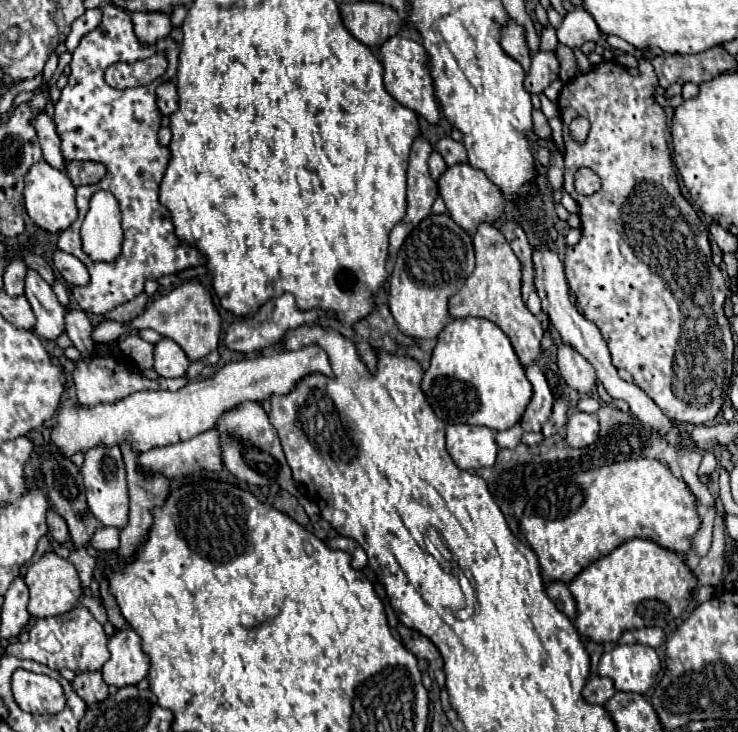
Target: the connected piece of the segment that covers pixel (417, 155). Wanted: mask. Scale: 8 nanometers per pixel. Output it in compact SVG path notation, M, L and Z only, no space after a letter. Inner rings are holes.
M417 137L411 145L409 169L407 169L407 215L389 233L389 251L395 257L403 239L411 229L431 213L431 205L437 199L437 183L429 173L427 161L431 155L431 145L425 137Z

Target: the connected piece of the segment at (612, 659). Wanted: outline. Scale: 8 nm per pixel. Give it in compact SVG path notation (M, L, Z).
M631 643L617 645L613 651L603 653L599 661L599 675L611 677L617 691L645 693L661 669L661 659L655 649Z

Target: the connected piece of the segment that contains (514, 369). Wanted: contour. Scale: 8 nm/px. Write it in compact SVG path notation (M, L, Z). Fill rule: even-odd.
M463 317L463 319L453 319L445 331L451 333L451 339L445 341L439 337L433 355L431 355L431 367L425 371L421 389L433 407L435 415L443 419L445 423L467 423L467 425L485 425L493 431L505 431L511 429L513 425L519 423L521 415L525 413L531 397L533 397L533 385L525 377L525 369L515 355L511 341L501 329L479 317Z

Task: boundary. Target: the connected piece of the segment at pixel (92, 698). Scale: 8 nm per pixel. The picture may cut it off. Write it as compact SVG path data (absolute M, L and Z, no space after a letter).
M89 671L89 673L79 673L73 681L73 691L87 703L99 703L99 701L105 701L109 697L109 687L107 683L103 681L101 673L99 671Z

